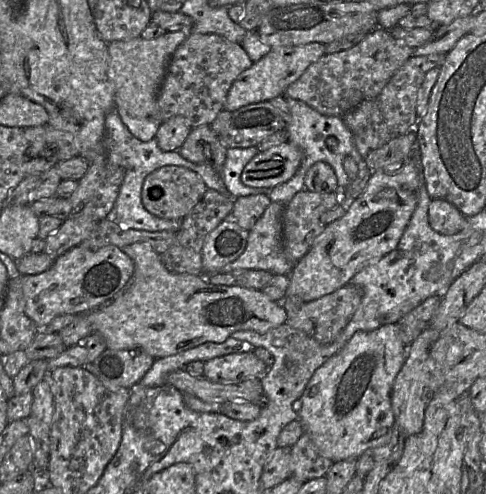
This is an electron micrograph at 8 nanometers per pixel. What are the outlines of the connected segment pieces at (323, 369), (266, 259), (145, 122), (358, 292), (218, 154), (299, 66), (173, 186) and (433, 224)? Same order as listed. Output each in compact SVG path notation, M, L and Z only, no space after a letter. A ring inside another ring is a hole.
M397 323L383 325L372 331L357 331L344 347L319 367L307 383L301 397L293 402L305 434L319 453L333 463L358 458L370 448L386 444L394 427L394 413L391 406L391 392L394 380L406 359L408 347L400 338Z
M271 202L263 215L249 230L244 252L219 273L239 269L265 270L278 275L289 275L296 263L285 254L283 246L282 216L286 204Z
M165 32L155 39L141 36L107 44L109 54L108 77L115 87L114 105L123 123L134 137L142 142L155 138L162 124L157 104L158 93L167 72L169 61L189 32Z
M347 283L334 292L309 302L303 302L297 298L284 297L281 303L286 310L285 324L303 331L321 344L329 344L338 337L348 324L360 305L362 297L362 289L351 283Z
M201 125L191 129L179 153L190 162L209 164L221 172L226 160L227 149L210 125Z
M311 42L299 46L279 46L270 51L242 73L232 83L224 104L224 109L234 112L248 104L269 101L283 95L286 88L296 81L305 70L326 54L325 44Z
M164 166L149 174L142 187L142 205L152 215L168 220L182 220L200 201L207 190L201 177L179 166Z
M432 199L428 207L430 227L443 235L453 235L467 227L467 218L450 202Z

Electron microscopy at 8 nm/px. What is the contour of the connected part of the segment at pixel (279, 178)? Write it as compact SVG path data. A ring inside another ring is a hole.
M286 141L254 156L244 167L241 181L248 187L272 189L296 173L301 159L301 150Z

